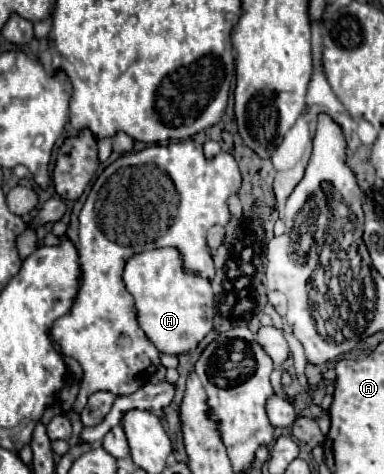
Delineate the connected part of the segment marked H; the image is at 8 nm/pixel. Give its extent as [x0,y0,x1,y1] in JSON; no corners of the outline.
[123,247,215,355]

